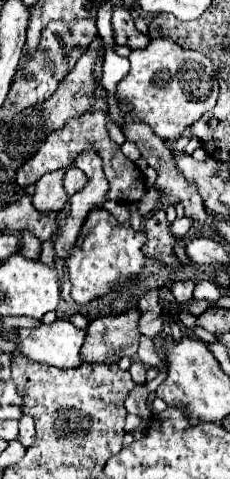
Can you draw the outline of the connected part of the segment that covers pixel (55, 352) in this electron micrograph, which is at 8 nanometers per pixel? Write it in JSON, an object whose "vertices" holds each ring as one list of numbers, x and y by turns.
{"vertices":[[56,319,50,325,40,325,34,329,16,329,16,331,18,331,20,353,34,361,42,361,42,363,48,363,54,367,80,367,84,363,80,349,84,345,86,331,74,327,68,319]]}

